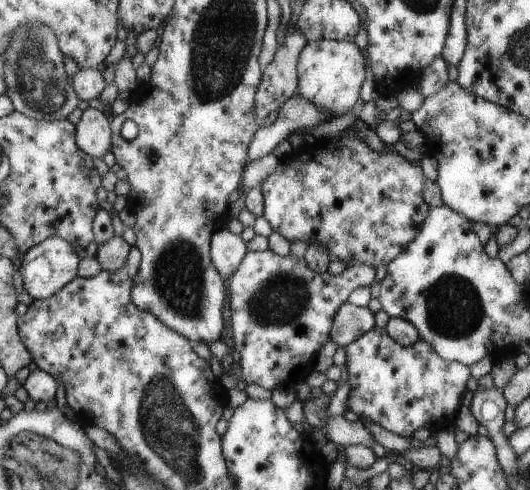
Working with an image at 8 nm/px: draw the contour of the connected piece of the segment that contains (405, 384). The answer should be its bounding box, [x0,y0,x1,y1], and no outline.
[344,326,469,440]

